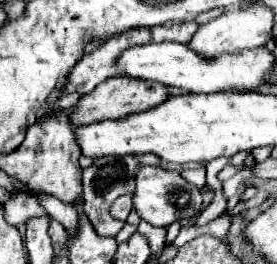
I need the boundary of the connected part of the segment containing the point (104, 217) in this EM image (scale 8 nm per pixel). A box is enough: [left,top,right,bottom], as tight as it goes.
[83,154,159,236]

